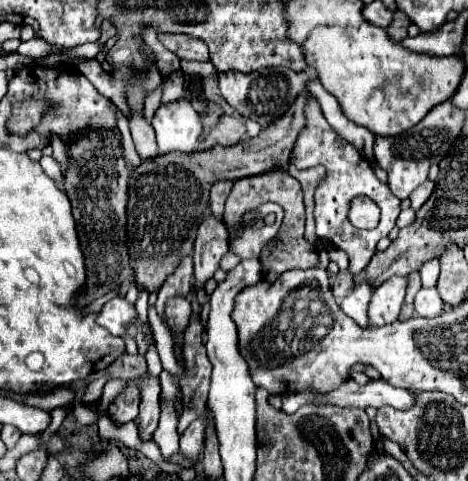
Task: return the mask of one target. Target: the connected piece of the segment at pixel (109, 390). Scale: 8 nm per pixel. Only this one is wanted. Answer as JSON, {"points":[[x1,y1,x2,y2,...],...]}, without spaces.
{"points":[[110,380,105,384,101,401,99,402,99,406,97,406,99,417,104,415,105,409,107,409,109,403,119,394,119,391,125,387,125,383,125,380]]}

